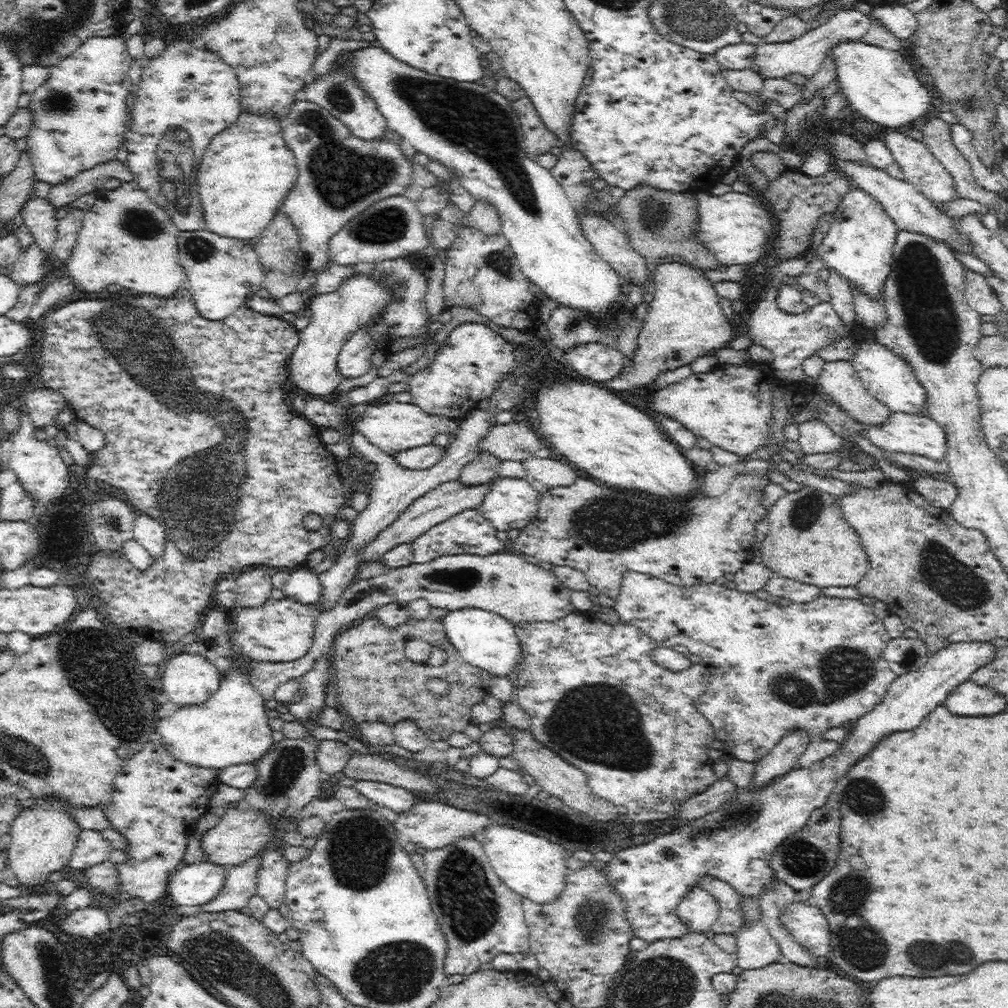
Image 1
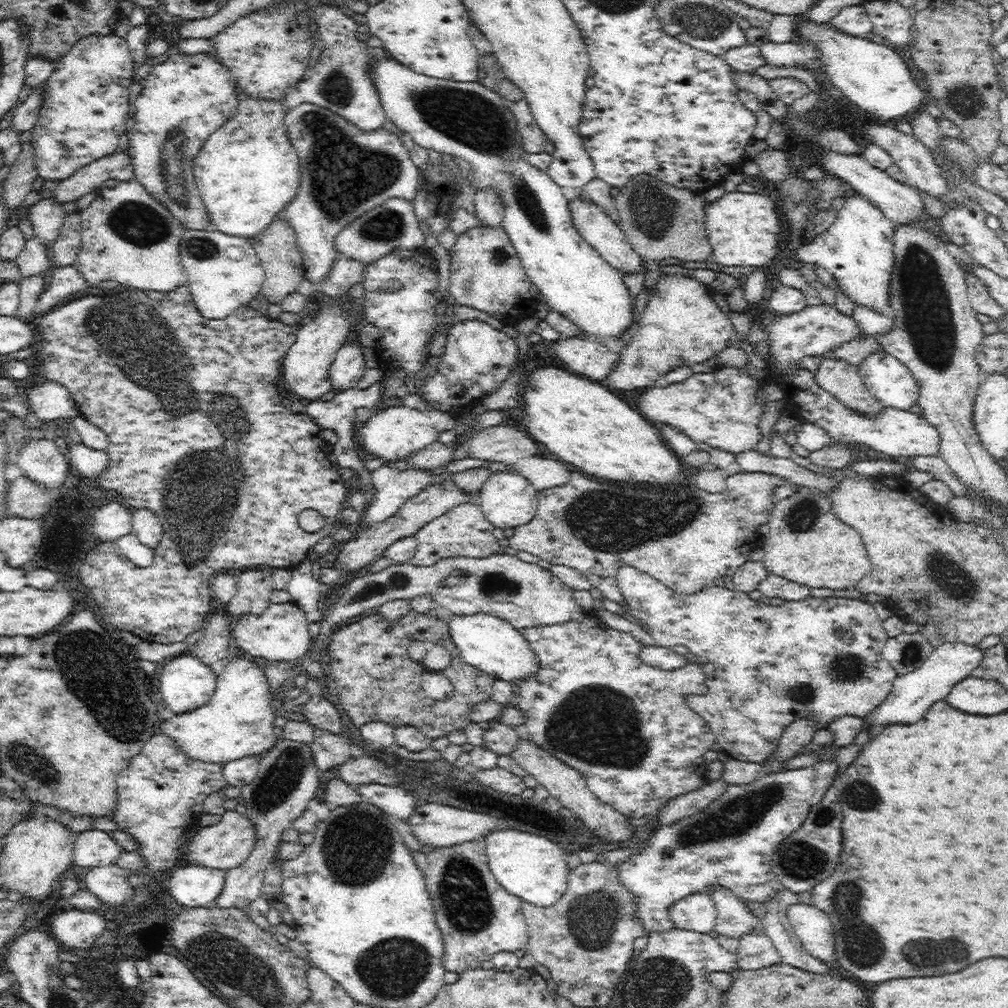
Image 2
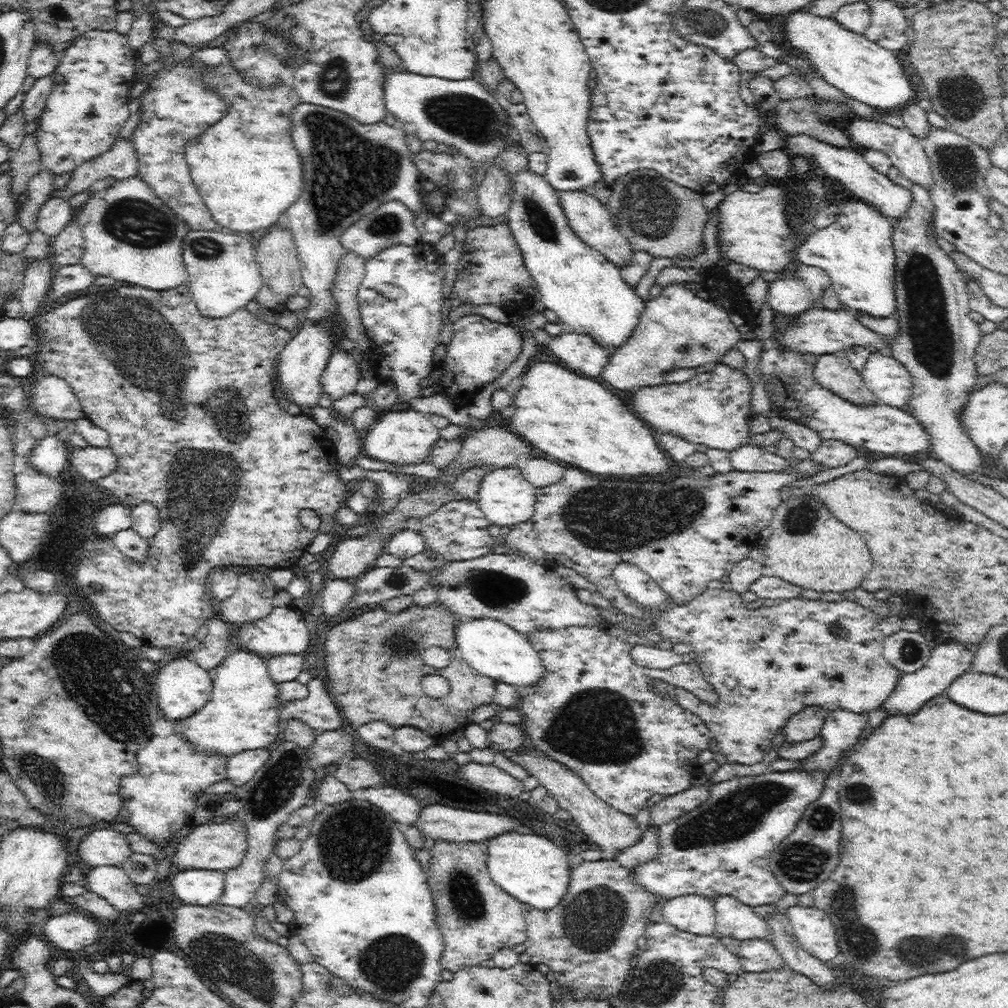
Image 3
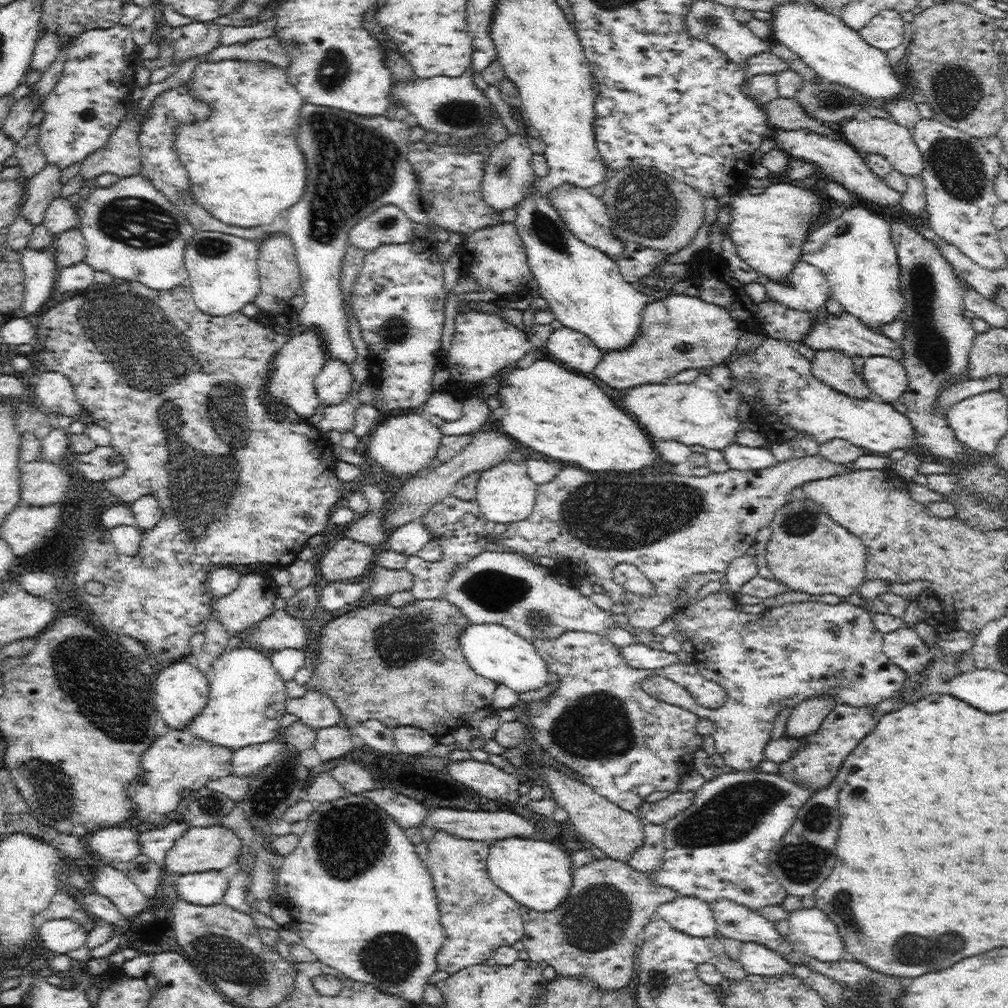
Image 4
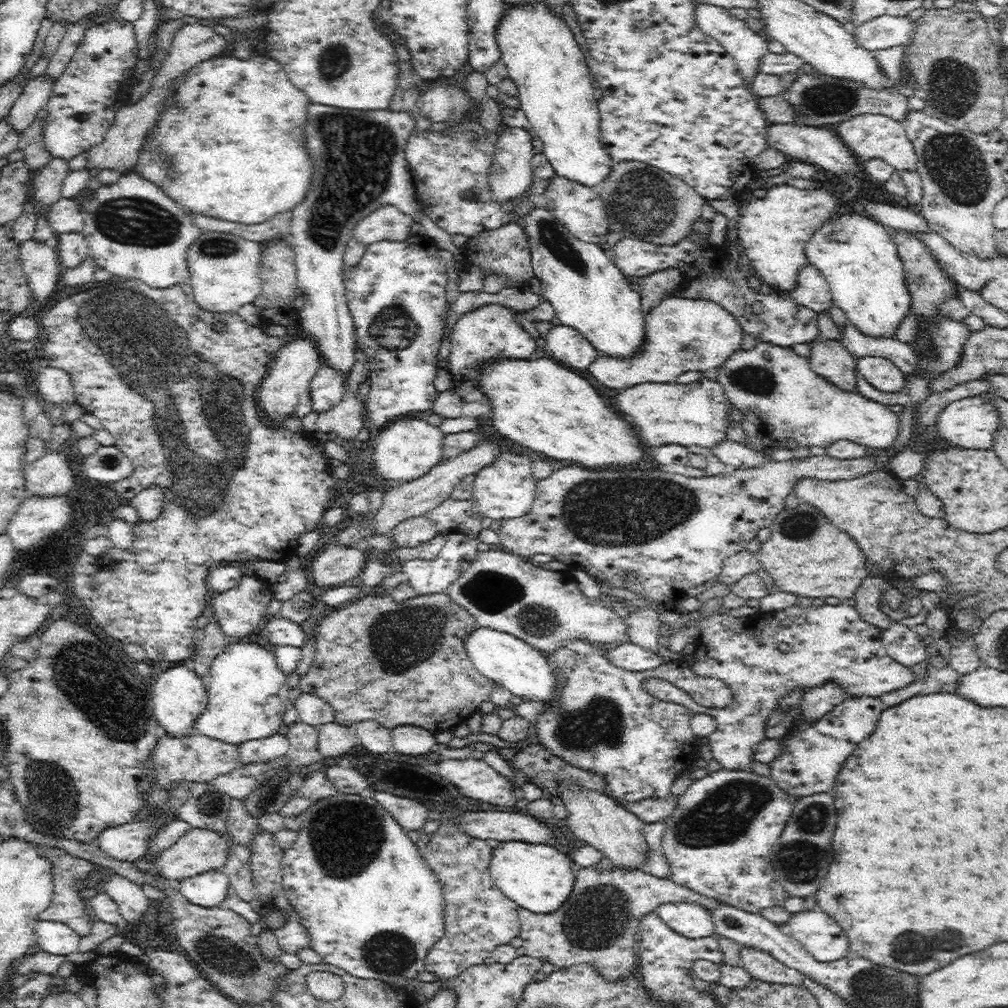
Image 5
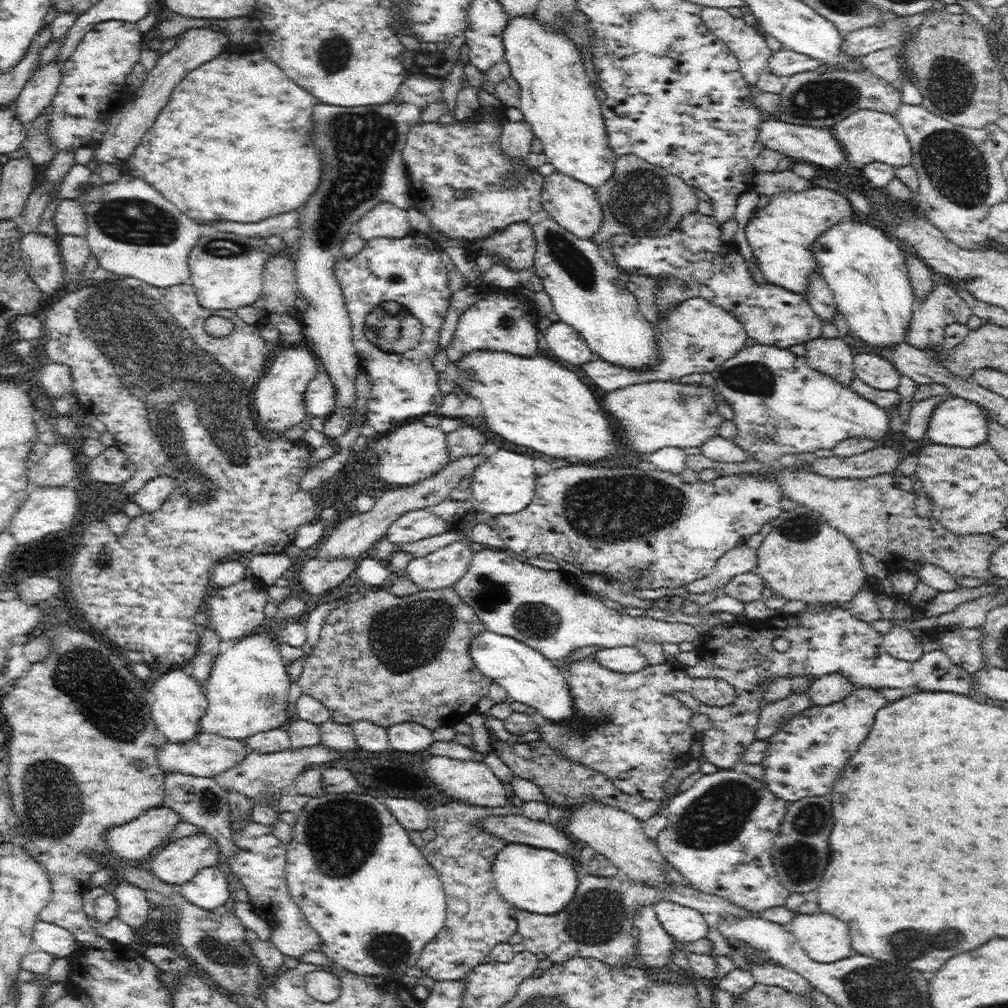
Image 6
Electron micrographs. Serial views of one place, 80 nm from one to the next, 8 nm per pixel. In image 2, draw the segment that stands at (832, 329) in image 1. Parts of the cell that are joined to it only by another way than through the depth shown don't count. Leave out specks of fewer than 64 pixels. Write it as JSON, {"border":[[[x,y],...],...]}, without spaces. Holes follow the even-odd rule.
{"border":[[[825,303],[806,305],[806,308],[787,315],[780,315],[767,308],[761,314],[761,322],[768,332],[767,342],[773,356],[771,369],[775,366],[777,370],[796,368],[806,356],[825,356],[843,342],[862,334],[852,316],[842,314],[836,307]]]}

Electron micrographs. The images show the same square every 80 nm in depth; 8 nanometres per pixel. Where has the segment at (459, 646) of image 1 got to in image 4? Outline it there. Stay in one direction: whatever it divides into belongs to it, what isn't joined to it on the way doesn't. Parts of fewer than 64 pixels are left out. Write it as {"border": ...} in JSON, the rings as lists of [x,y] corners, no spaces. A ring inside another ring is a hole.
{"border":[[[498,623],[468,625],[459,638],[462,654],[481,677],[504,684],[516,694],[542,688],[551,680],[546,661],[530,641],[518,636],[514,630]]]}

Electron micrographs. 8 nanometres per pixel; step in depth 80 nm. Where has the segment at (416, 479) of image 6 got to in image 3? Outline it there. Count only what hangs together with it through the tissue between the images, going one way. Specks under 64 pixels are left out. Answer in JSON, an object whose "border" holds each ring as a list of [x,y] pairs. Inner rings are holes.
{"border":[[[414,409],[379,413],[367,432],[363,439],[362,453],[398,466],[422,464],[430,456],[436,442],[441,440],[438,428],[428,417]]]}

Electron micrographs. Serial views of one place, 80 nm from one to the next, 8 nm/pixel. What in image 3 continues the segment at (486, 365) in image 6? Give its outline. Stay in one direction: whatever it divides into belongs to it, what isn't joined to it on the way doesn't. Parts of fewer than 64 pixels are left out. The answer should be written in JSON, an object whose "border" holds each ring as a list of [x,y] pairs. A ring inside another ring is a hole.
{"border":[[[547,361],[537,362],[522,376],[522,388],[516,392],[516,414],[508,418],[510,430],[527,443],[556,460],[570,462],[582,471],[594,474],[620,474],[620,476],[640,476],[640,474],[661,475],[671,467],[666,454],[657,446],[653,430],[636,414],[632,414],[618,396],[610,394],[590,377],[577,374],[571,369],[560,367]]]}

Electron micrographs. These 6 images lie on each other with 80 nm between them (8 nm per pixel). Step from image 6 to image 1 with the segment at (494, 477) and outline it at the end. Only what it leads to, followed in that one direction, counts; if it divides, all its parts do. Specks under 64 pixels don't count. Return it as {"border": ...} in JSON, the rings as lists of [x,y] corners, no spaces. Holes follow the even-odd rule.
{"border":[[[498,476],[479,509],[497,530],[522,529],[536,518],[541,496],[526,478]]]}

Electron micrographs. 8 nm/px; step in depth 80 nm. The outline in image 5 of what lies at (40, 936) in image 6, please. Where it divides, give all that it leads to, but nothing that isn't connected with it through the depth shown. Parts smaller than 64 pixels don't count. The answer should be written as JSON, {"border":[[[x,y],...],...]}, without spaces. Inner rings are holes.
{"border":[[[40,921],[35,926],[35,943],[42,951],[50,954],[66,955],[78,952],[80,935],[66,924]]]}

